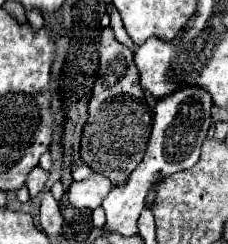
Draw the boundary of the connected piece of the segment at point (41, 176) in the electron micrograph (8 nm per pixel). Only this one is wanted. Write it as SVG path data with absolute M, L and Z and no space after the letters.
M36 166L34 170L30 170L28 180L26 180L26 186L28 186L28 190L30 190L30 196L36 196L36 194L44 188L46 180L48 180L48 172L42 170L40 166Z

